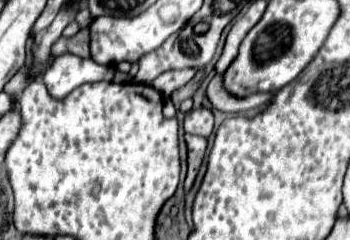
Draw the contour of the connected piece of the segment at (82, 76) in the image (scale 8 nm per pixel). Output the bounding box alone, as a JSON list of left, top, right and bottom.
[42,52,112,100]

